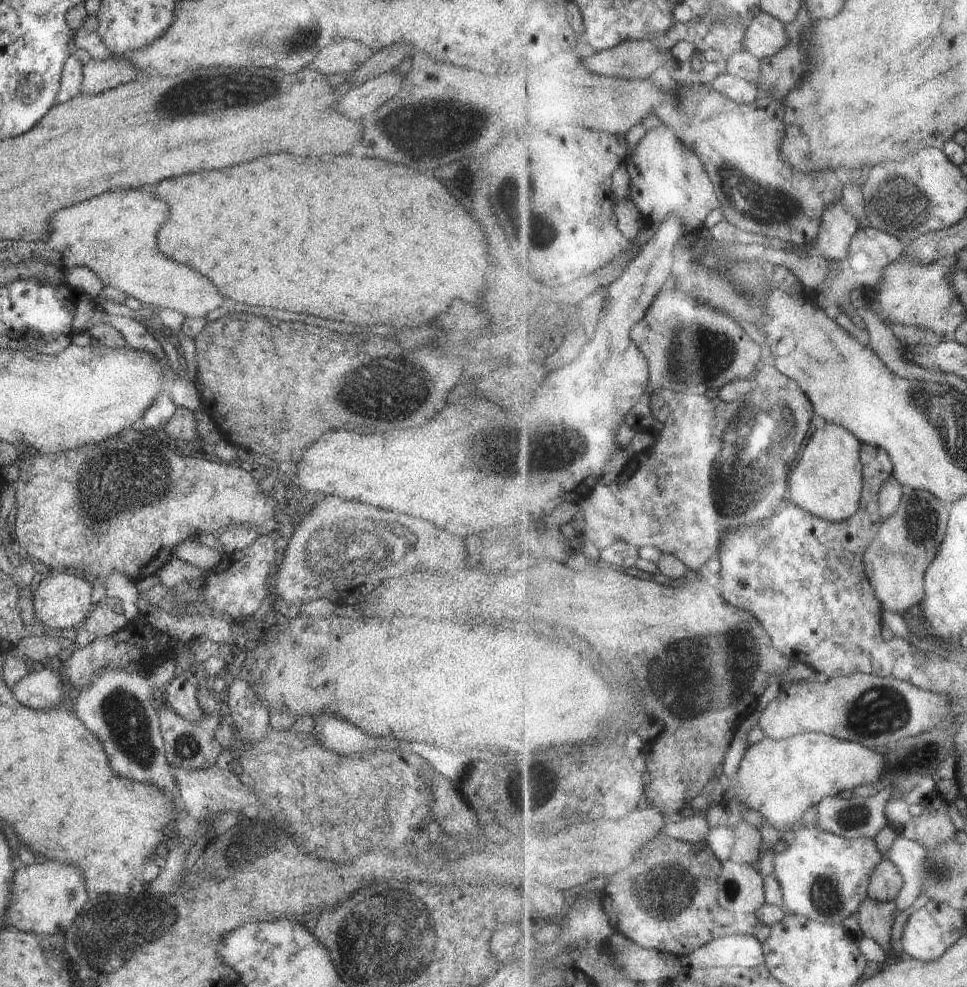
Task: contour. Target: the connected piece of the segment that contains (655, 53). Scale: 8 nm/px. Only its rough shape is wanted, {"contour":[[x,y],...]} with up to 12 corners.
{"contour":[[652,38],[586,56],[590,72],[606,78],[652,80],[672,58]]}

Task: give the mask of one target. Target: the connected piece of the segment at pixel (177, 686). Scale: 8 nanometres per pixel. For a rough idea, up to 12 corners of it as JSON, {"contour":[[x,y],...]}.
{"contour":[[173,678],[161,694],[188,722],[202,722],[197,685]]}

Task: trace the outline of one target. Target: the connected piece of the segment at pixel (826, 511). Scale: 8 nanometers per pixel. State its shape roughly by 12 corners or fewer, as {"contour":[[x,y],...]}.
{"contour":[[828,424],[790,480],[792,502],[834,522],[858,514],[862,444]]}

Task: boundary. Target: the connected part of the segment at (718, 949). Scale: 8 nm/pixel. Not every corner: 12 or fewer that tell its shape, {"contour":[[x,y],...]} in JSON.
{"contour":[[756,936],[718,938],[704,952],[706,966],[766,964]]}

